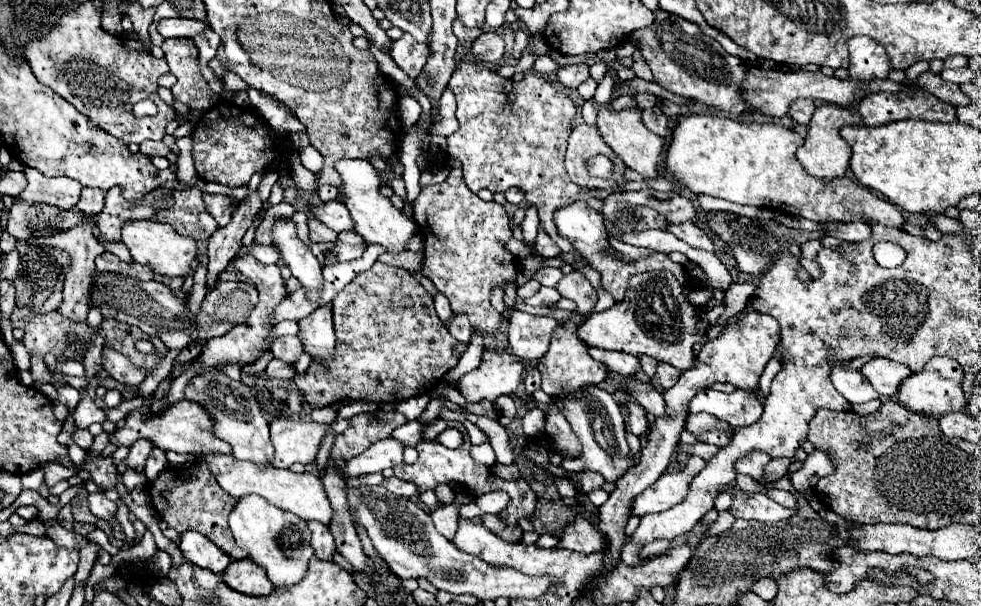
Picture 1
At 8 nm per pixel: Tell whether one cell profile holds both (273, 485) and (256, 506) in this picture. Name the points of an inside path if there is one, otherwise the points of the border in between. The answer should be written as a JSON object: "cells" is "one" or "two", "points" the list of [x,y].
{"cells":"two","points":[[237,498],[252,494],[264,497],[269,503],[295,513],[295,515],[308,522]]}

